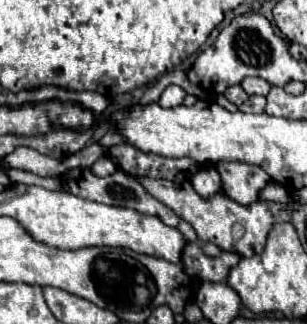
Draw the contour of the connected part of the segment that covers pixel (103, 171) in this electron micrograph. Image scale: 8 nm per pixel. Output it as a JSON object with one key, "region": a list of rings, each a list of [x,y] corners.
{"region":[[[102,156],[102,158],[98,158],[98,160],[92,164],[92,172],[94,172],[94,174],[100,174],[100,176],[114,174],[114,164],[112,164],[110,158]]]}

